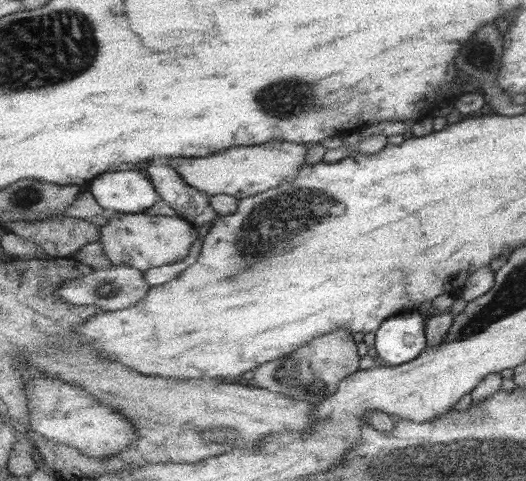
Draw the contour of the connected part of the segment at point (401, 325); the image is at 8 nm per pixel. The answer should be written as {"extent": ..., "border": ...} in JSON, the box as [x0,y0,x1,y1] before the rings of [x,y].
{"extent":[375,310,429,366],"border":[[[419,310],[388,318],[375,334],[378,356],[393,366],[404,365],[420,357],[429,349],[427,319],[428,316]]]}

